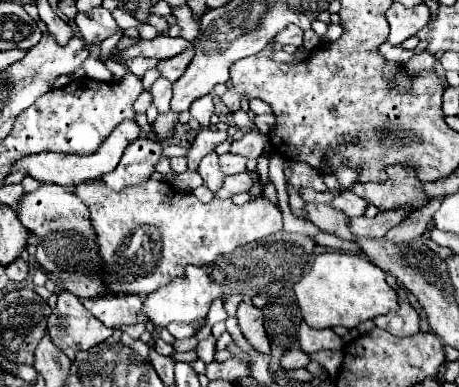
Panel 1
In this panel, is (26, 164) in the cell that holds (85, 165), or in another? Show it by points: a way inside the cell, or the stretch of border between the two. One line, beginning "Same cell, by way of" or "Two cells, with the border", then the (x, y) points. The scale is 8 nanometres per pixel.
Same cell, by way of (55, 176)

